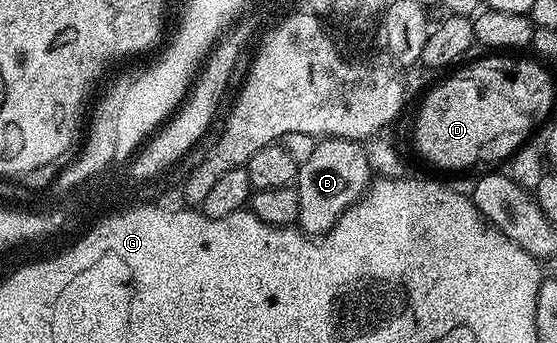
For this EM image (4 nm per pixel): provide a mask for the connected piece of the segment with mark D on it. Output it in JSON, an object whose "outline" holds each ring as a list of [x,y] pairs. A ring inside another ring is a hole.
{"outline":[[[469,75],[454,76],[442,82],[435,83],[421,97],[422,105],[414,120],[414,148],[438,168],[470,168],[489,140],[510,136],[532,124],[531,117],[526,116],[520,106],[504,98],[504,94],[487,90]]]}

